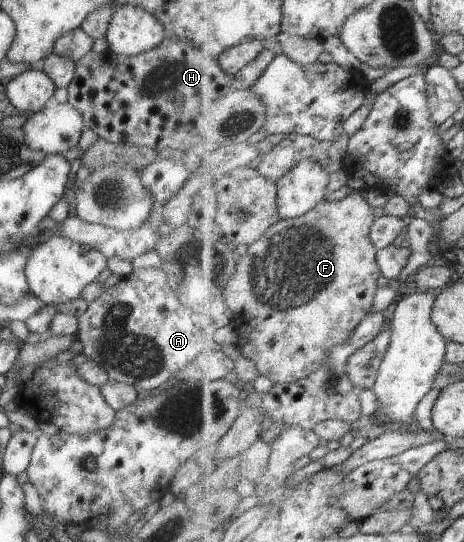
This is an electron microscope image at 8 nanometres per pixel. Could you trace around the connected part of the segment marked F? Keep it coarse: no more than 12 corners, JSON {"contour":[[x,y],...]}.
{"contour":[[362,197],[241,250],[228,339],[274,384],[328,361],[382,276]]}

